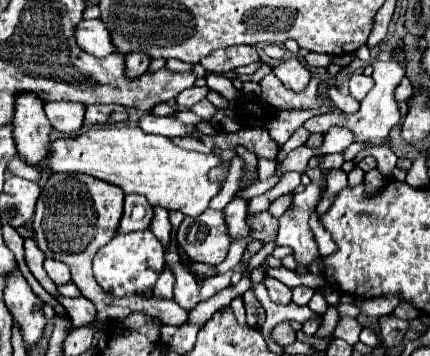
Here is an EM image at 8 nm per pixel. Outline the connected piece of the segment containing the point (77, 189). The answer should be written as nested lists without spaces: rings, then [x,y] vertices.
[[[51,173],[35,207],[33,215],[33,231],[37,247],[47,253],[47,257],[55,257],[71,267],[73,283],[79,287],[81,295],[87,297],[97,309],[97,323],[111,323],[113,319],[121,319],[133,311],[145,311],[151,317],[161,319],[165,325],[183,325],[189,321],[189,313],[181,309],[175,301],[167,299],[145,299],[139,295],[131,297],[115,297],[101,289],[91,271],[91,261],[95,253],[115,237],[117,223],[121,221],[125,193],[121,187],[111,185],[107,181],[95,179],[85,173]]]

